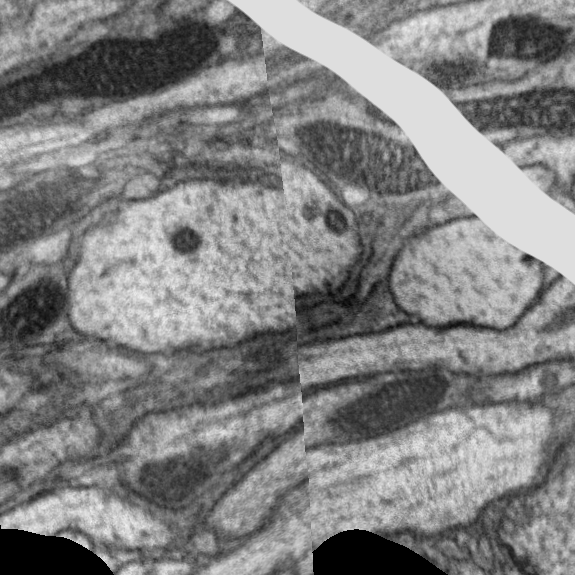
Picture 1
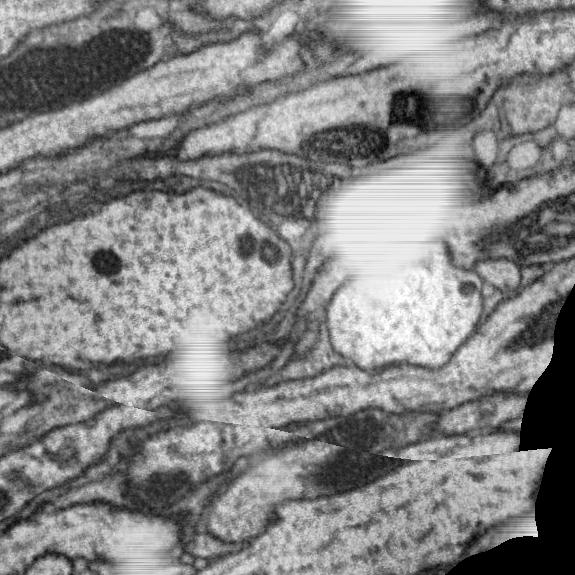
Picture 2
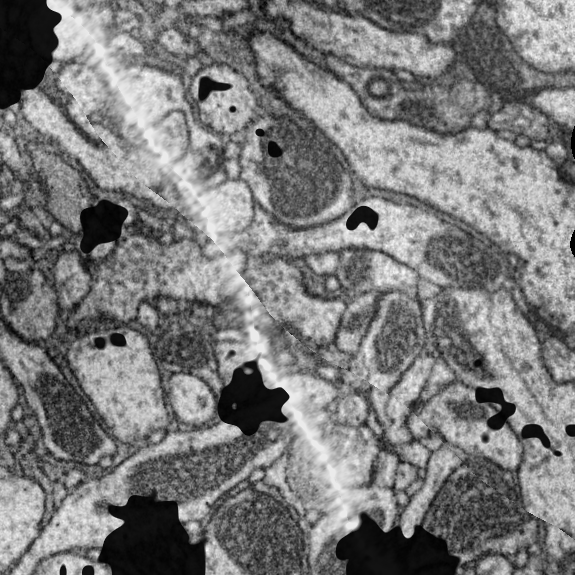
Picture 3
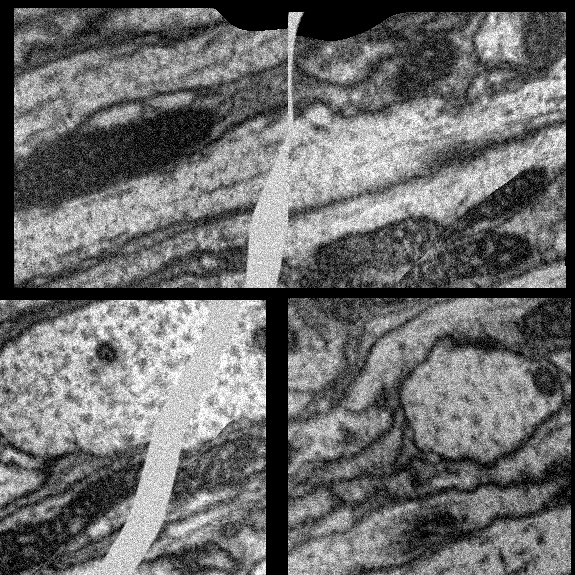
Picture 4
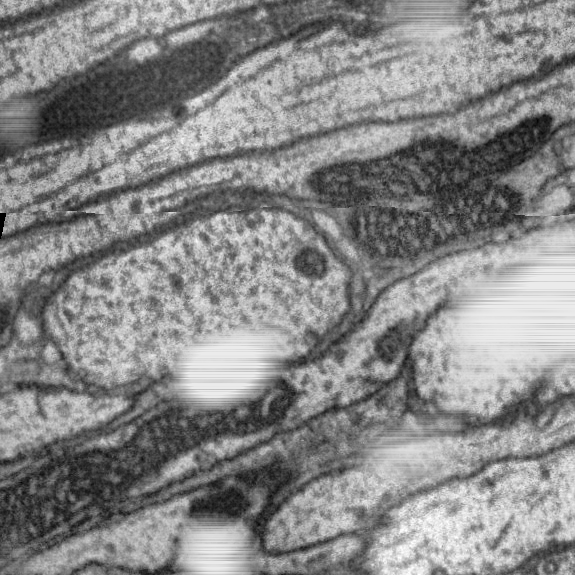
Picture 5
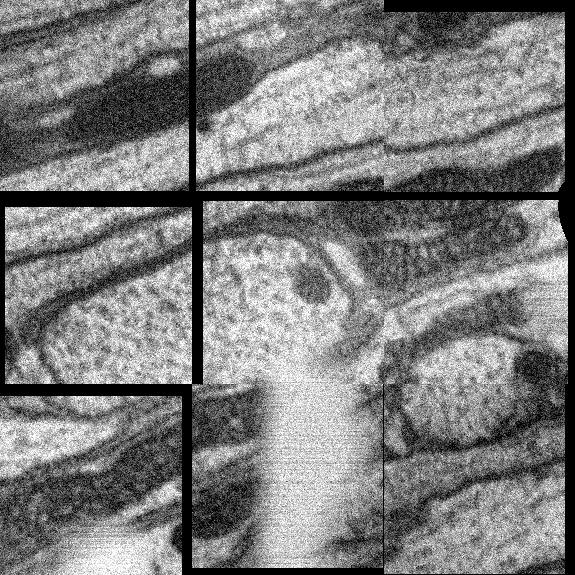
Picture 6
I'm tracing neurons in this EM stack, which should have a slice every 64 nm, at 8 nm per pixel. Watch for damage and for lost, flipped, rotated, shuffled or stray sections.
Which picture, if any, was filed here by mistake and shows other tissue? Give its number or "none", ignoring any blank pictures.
3

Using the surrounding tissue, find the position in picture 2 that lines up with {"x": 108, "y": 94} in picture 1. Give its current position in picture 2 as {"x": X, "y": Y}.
{"x": 38, "y": 107}

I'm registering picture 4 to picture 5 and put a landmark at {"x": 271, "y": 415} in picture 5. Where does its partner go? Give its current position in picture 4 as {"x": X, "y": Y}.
{"x": 253, "y": 472}

